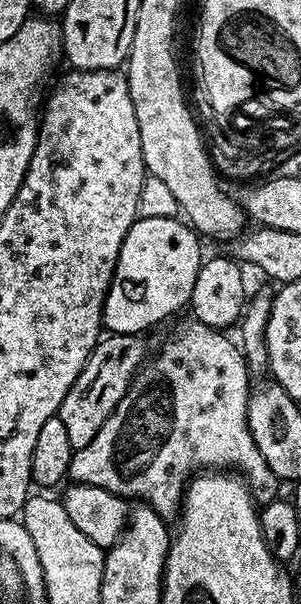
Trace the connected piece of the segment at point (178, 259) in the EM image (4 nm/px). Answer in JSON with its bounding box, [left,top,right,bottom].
[103,217,203,336]

